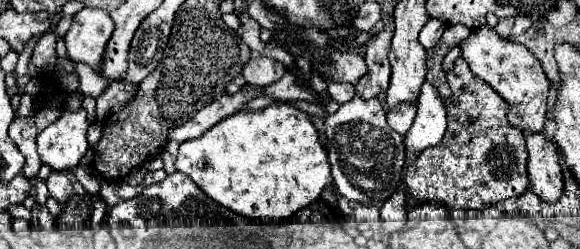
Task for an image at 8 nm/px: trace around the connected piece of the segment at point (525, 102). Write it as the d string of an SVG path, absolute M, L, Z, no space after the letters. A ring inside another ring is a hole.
M482 25L474 31L470 31L468 39L458 43L460 47L460 57L466 61L470 71L484 79L504 101L508 101L510 111L508 111L508 121L522 129L524 133L538 133L544 127L546 113L548 113L548 91L550 91L550 81L544 75L544 69L540 61L528 51L526 45L504 39L492 29L490 25Z

